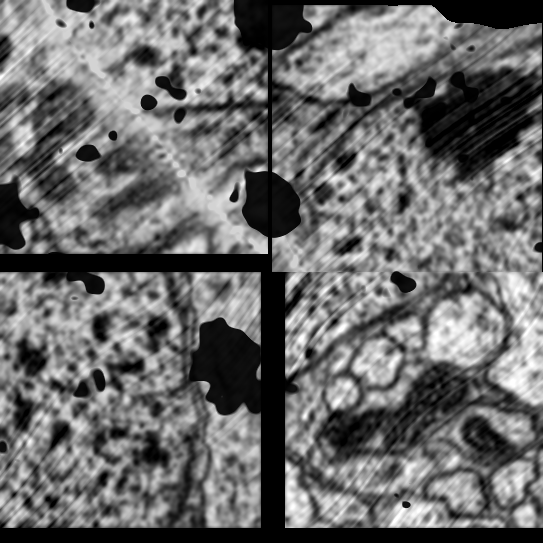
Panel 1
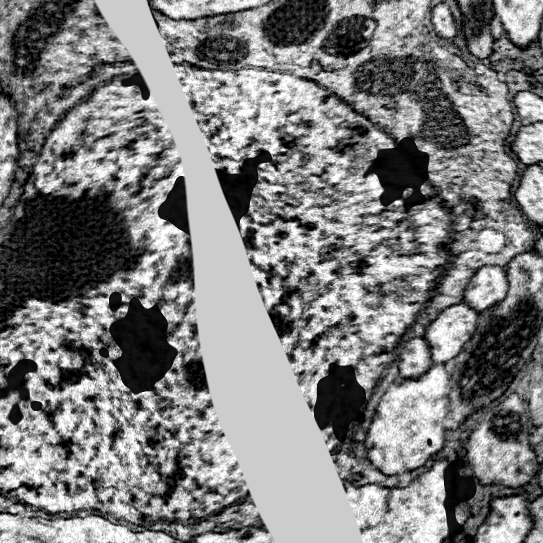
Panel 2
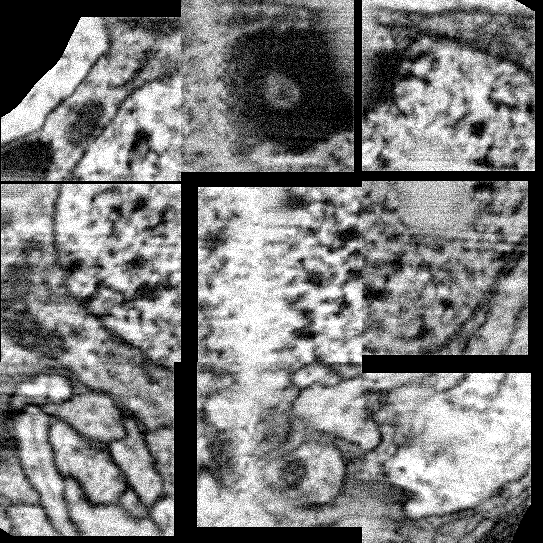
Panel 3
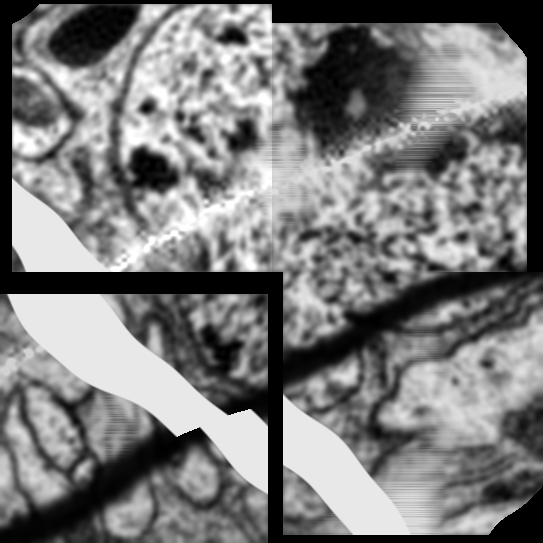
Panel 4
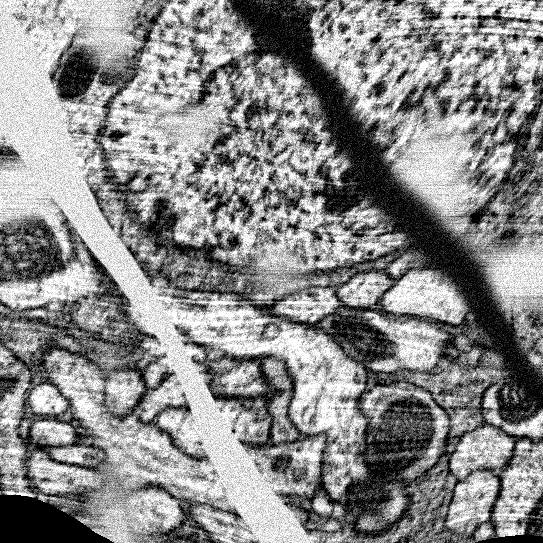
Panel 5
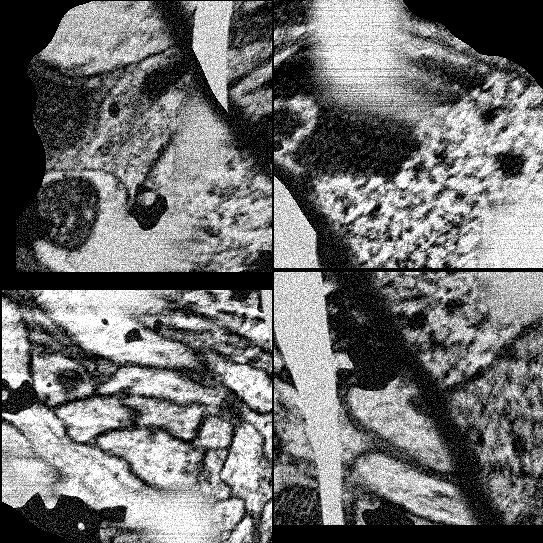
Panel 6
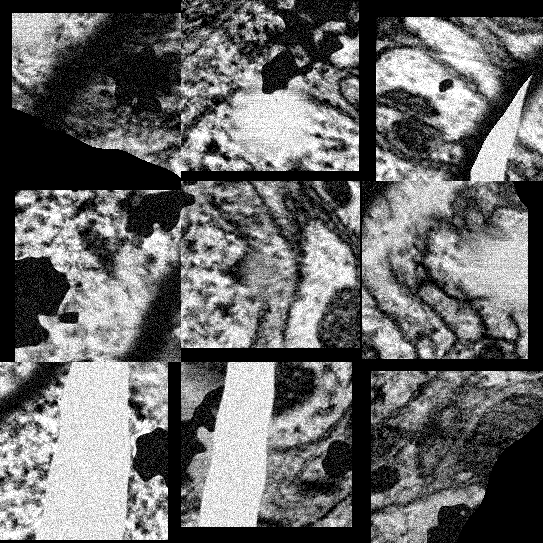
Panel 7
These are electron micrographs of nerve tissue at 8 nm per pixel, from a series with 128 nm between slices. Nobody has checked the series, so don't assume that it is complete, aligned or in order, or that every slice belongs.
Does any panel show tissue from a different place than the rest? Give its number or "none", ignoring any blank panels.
none

